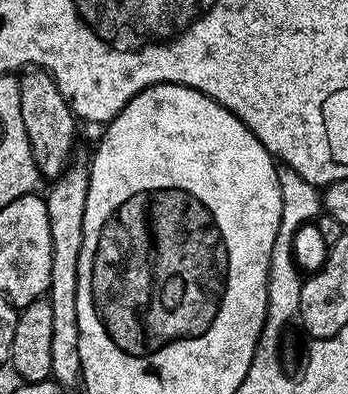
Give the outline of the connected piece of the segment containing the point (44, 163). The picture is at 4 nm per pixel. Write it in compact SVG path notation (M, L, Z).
M25 69L19 75L18 81L20 83L22 124L26 128L26 136L30 140L30 152L34 156L34 164L40 170L41 179L55 180L73 161L72 145L76 142L78 119L58 92L51 74L47 74L45 70Z

